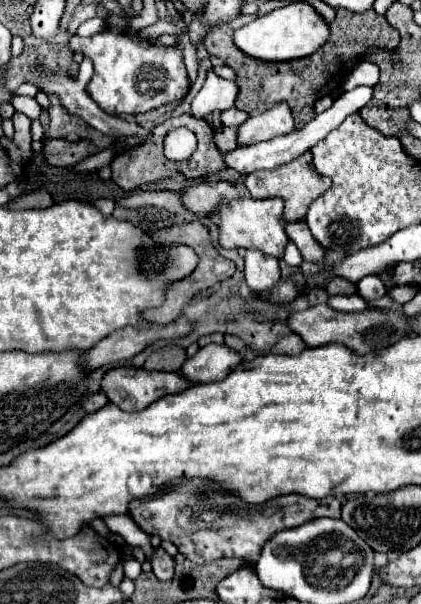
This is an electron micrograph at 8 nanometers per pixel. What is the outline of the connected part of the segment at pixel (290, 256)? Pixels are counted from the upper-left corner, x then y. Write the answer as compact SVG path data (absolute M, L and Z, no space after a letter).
M289 241L287 247L285 247L285 257L283 257L283 261L285 261L287 265L295 265L295 267L299 267L299 265L303 263L303 257L301 257L299 249L297 249L291 241Z

